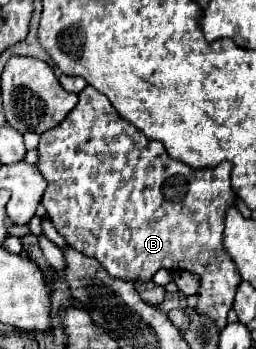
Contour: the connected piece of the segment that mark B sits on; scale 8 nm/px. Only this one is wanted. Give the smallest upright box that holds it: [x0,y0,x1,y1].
[36,86,240,330]

